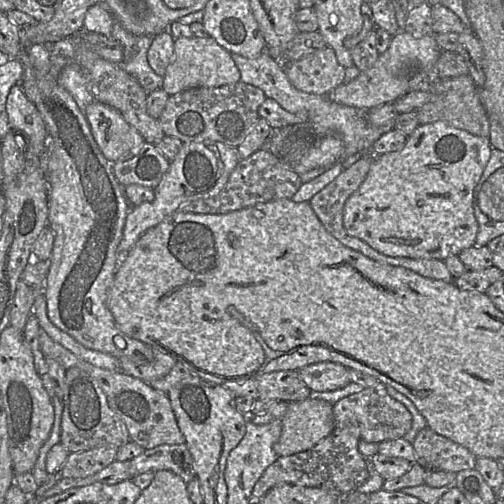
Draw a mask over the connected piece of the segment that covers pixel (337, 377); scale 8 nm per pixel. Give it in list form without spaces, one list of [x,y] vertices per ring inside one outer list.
[[[319,362],[304,366],[299,374],[311,391],[333,391],[352,382],[349,368],[335,362]]]

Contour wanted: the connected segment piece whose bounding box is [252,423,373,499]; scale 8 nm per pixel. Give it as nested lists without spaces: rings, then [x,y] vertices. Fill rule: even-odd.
[[[340,423],[329,436],[318,442],[311,449],[297,454],[279,457],[263,472],[253,488],[252,495],[256,487],[262,483],[269,484],[269,491],[277,485],[289,484],[329,490],[342,499],[344,495],[356,491],[368,480],[373,472],[371,461],[365,458],[359,451],[358,446],[360,441],[361,437],[358,426],[352,426],[352,423]]]

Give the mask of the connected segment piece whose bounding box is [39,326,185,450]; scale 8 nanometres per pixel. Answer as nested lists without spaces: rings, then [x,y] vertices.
[[[39,326],[41,350],[47,359],[58,362],[63,368],[76,367],[95,379],[107,397],[108,405],[125,423],[130,441],[139,444],[145,450],[161,445],[185,444],[185,436],[178,427],[175,414],[166,393],[152,388],[143,380],[125,374],[96,367],[74,355],[72,352],[55,342]]]

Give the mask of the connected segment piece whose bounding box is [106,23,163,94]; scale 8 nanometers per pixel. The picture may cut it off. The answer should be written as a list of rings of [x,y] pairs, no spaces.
[[[116,23],[111,34],[106,37],[122,46],[125,60],[119,62],[121,68],[133,76],[147,93],[162,87],[163,76],[157,75],[147,61],[147,52],[155,36],[134,35]]]

